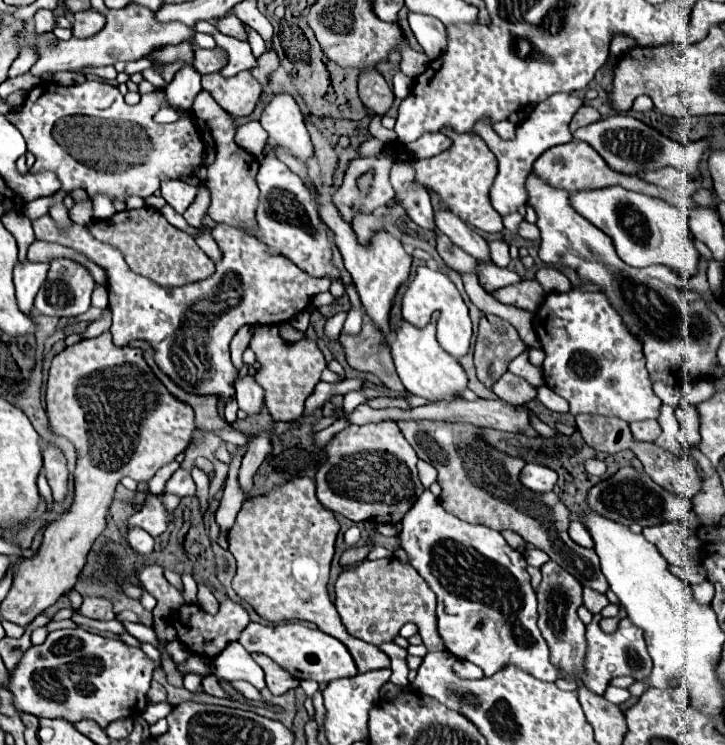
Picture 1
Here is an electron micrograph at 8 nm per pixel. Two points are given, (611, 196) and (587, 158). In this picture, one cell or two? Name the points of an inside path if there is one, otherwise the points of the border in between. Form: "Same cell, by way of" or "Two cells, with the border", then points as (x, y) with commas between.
Two cells, with the border (571, 194), (591, 188), (603, 189), (611, 186), (620, 186), (630, 191), (645, 193), (650, 197), (654, 197)

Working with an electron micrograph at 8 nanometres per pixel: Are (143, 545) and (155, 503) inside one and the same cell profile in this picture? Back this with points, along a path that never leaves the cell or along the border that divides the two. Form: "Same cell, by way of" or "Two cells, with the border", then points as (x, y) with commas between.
Two cells, with the border (128, 529), (135, 526), (141, 527), (145, 532), (148, 532), (149, 534), (154, 536)

